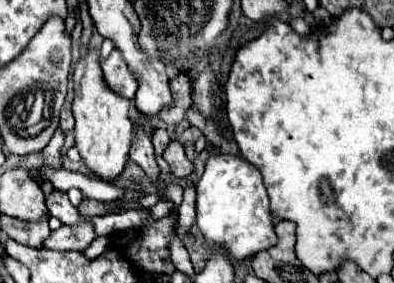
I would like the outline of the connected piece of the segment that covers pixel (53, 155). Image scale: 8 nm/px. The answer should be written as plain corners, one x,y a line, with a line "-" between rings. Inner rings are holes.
57,130
49,146
43,150
43,158
45,158
43,168
61,168
61,154
59,154
61,146
63,146
63,132

